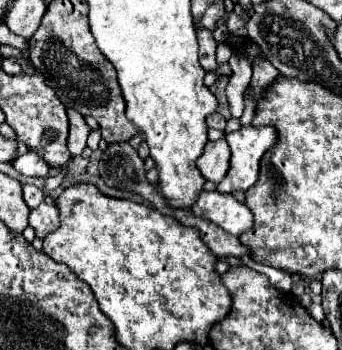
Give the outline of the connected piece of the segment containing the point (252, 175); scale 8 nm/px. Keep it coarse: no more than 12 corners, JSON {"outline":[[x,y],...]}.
{"outline":[[242,126],[226,136],[232,160],[218,192],[248,190],[274,126]]}

